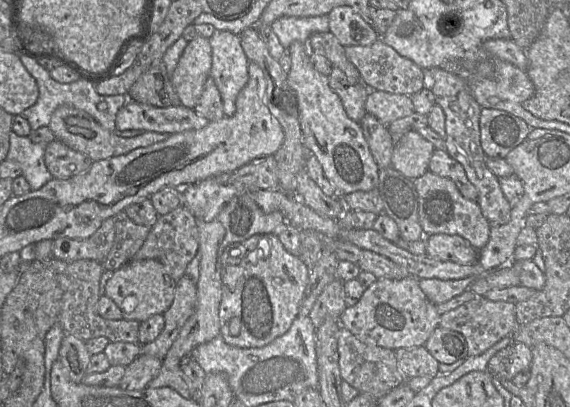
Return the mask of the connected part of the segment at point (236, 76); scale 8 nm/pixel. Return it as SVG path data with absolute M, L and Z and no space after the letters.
M216 30L208 40L212 48L212 66L210 76L214 79L221 95L224 116L231 117L236 111L236 99L238 93L248 82L248 65L250 60L241 46L239 34Z

